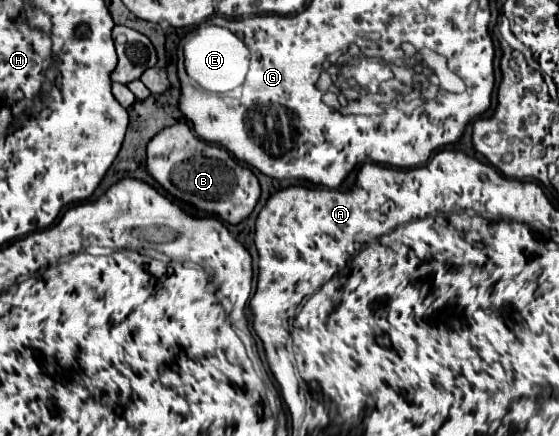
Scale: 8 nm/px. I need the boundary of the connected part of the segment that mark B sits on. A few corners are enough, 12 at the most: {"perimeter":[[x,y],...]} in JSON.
{"perimeter":[[166,127],[146,171],[174,199],[230,225],[260,197],[226,149]]}

